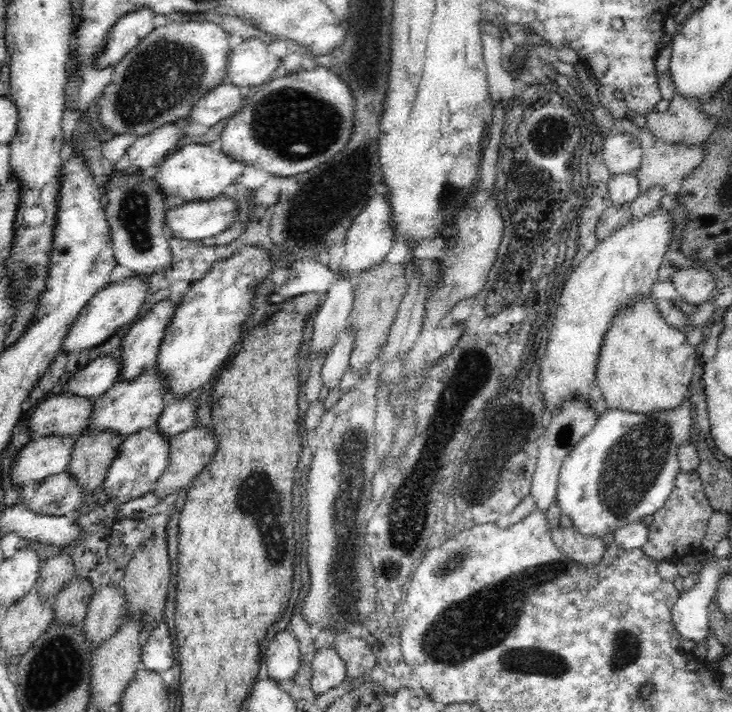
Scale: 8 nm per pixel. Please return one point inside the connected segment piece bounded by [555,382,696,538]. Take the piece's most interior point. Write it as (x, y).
(625, 468)

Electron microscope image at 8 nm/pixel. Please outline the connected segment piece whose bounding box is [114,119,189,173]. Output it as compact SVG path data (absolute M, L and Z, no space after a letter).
M178 119L170 125L162 125L144 137L138 137L126 154L115 163L118 173L135 173L146 170L148 166L162 163L164 158L176 150L184 130L188 126L186 119Z

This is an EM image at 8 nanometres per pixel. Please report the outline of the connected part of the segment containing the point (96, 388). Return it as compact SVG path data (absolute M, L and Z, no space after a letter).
M120 354L98 356L78 369L68 380L68 392L92 400L102 396L115 382L122 370Z

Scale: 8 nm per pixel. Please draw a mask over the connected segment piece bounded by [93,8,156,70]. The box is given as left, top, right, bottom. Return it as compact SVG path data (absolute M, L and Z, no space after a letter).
M138 9L126 13L108 31L107 38L99 51L93 56L94 68L102 70L108 66L116 66L125 54L128 54L151 31L154 25L155 12L152 9Z

